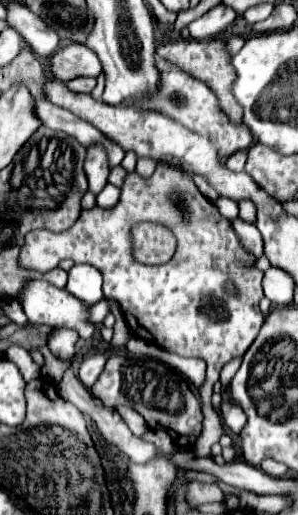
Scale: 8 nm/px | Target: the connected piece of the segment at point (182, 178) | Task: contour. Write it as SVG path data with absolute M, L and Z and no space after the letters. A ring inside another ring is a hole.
M158 163L154 175L148 179L138 173L128 173L120 201L112 209L84 209L78 221L60 233L30 231L18 255L22 269L38 273L48 273L64 259L90 263L102 273L104 295L120 303L134 337L166 351L178 351L182 357L206 361L206 383L200 387L204 431L196 441L194 453L196 457L210 457L212 445L224 435L222 417L210 403L212 387L220 379L220 369L230 359L246 353L264 323L264 315L258 307L264 295L262 271L252 269L256 259L242 249L230 221L198 191L190 173ZM134 219L154 219L174 231L178 249L168 263L144 265L132 259L130 227ZM226 281L238 285L240 293L236 297L224 293Z

